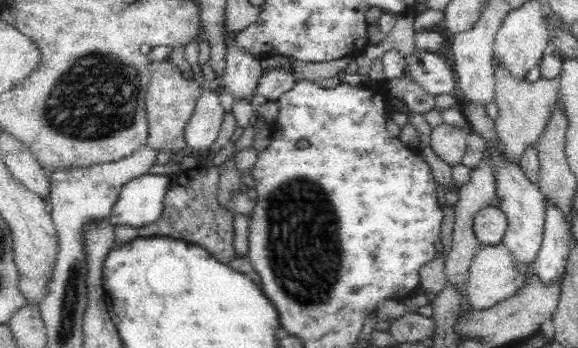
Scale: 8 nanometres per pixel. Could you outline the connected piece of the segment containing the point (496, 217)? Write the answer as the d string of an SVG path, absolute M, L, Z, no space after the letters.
M484 207L476 213L474 233L480 246L502 244L506 230L508 230L508 219L500 207Z

